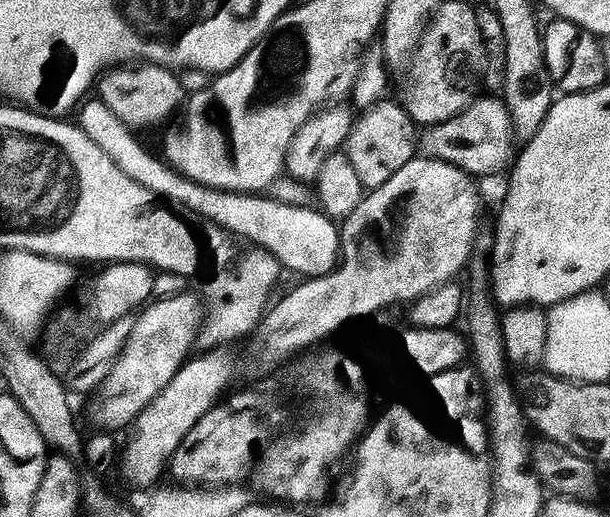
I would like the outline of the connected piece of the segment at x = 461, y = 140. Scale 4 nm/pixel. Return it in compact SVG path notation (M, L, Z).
M496 94L477 95L463 110L454 114L454 118L446 118L446 122L431 125L427 132L432 139L431 155L458 166L473 178L492 176L504 167L505 171L513 163L518 148L518 137L512 130L510 110Z

